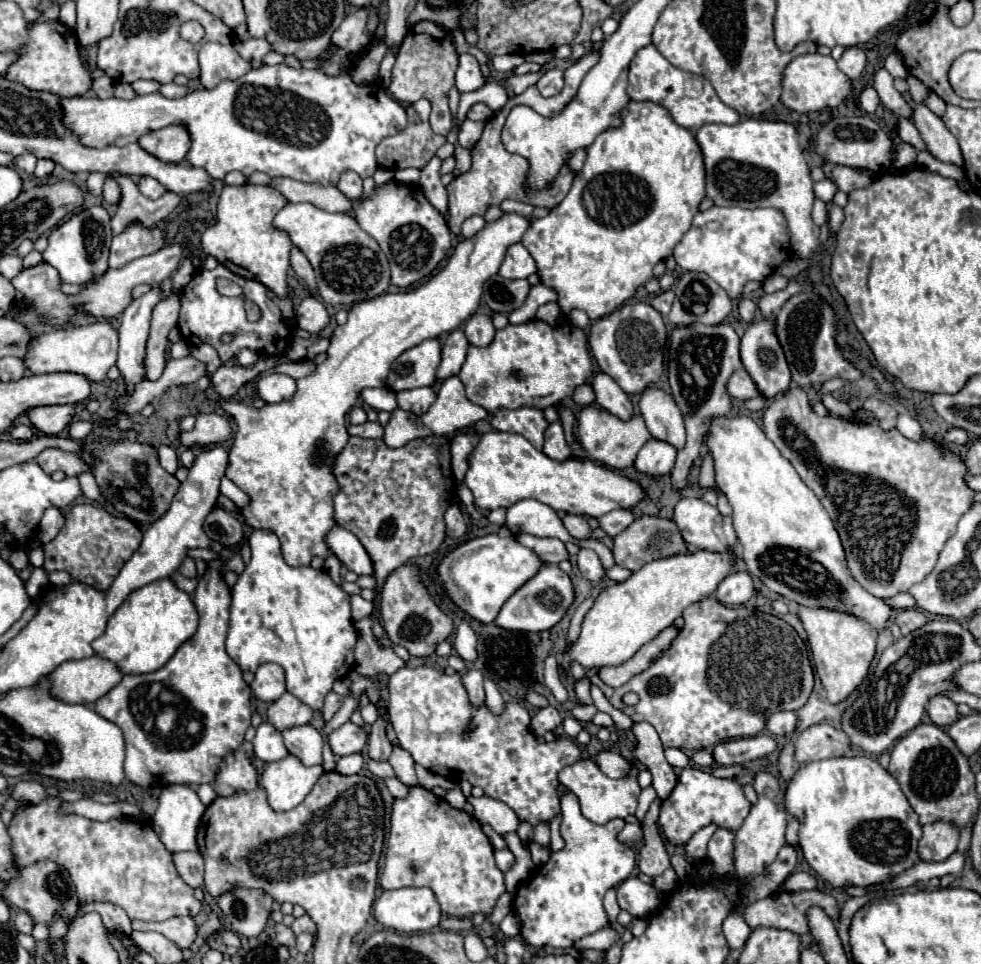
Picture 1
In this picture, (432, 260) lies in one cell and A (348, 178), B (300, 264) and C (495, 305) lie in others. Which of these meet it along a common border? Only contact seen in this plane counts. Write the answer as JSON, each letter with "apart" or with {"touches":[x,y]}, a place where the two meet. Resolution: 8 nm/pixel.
{"A":{"touches":[361,192]},"B":"apart","C":"apart"}

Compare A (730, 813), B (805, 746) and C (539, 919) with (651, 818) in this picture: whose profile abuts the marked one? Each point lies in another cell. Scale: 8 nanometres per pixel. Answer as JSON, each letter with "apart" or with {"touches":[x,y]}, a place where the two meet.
{"A":{"touches":[660,827]},"B":"apart","C":{"touches":[636,857]}}

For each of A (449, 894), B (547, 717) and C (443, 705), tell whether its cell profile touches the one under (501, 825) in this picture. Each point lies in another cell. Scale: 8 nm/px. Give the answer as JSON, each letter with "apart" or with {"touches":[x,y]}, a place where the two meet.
{"A":{"touches":[477,819]},"B":"apart","C":{"touches":[506,804]}}

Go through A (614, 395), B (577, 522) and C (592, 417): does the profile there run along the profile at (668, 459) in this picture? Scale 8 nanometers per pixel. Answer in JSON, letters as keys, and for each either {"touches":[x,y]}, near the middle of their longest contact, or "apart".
{"A":"apart","B":"apart","C":{"touches":[640,449]}}

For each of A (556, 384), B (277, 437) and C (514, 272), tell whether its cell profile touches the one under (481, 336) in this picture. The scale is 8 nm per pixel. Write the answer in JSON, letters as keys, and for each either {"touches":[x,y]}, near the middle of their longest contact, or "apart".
{"A":{"touches":[486,345]},"B":{"touches":[469,317]},"C":"apart"}

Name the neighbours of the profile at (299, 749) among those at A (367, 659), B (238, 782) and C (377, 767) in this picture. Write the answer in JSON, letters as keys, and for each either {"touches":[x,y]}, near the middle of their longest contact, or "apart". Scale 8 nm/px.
{"A":"apart","B":"apart","C":"apart"}

